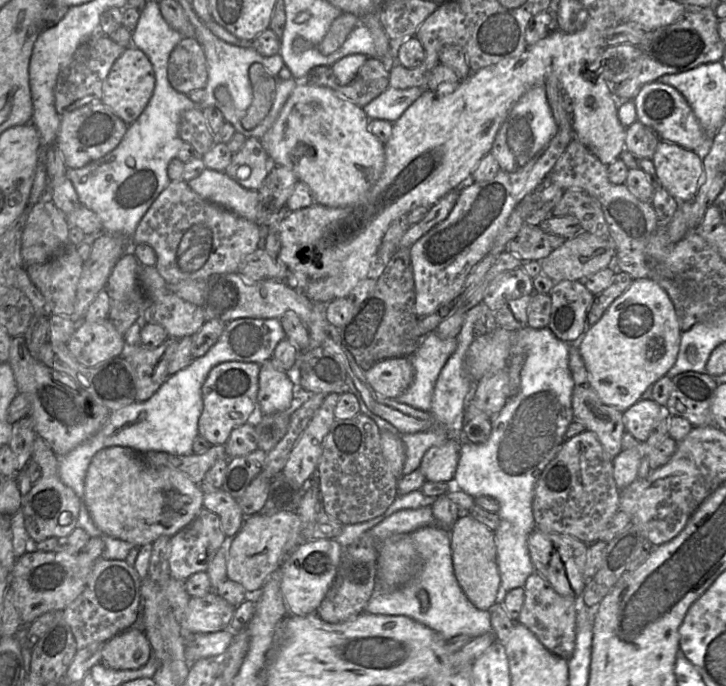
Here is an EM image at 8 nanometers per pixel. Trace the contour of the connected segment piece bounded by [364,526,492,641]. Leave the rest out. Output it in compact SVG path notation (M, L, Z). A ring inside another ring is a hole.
M427 526L409 535L418 552L417 573L395 591L382 591L377 581L364 611L374 615L407 616L434 630L446 641L461 634L475 638L492 632L489 611L477 609L455 577L450 530Z

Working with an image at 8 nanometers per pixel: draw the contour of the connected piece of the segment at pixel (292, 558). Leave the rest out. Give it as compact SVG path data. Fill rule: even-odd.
M314 539L303 541L285 557L280 566L280 587L290 615L317 613L337 575L343 552L335 539Z

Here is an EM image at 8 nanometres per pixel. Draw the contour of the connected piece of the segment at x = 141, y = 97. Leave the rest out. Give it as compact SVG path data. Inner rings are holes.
M129 46L112 65L103 84L102 103L128 126L146 108L155 88L155 74L146 54L140 49Z

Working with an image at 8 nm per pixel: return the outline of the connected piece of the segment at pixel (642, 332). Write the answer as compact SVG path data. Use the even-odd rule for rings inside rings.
M636 279L616 298L601 319L588 326L576 343L584 361L589 381L600 400L620 412L625 412L640 400L646 389L664 377L674 366L680 349L682 331L670 297L655 281Z

